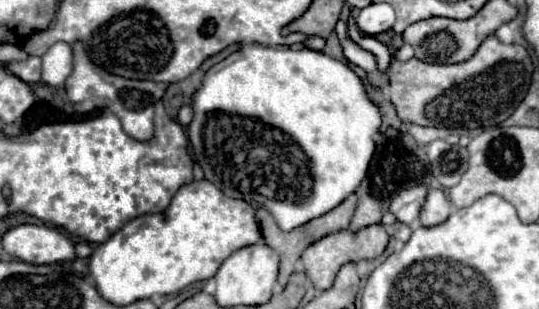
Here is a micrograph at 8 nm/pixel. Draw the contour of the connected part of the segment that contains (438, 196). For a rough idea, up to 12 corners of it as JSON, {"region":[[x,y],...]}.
{"region":[[430,188],[420,212],[422,226],[436,226],[452,212],[444,190]]}

